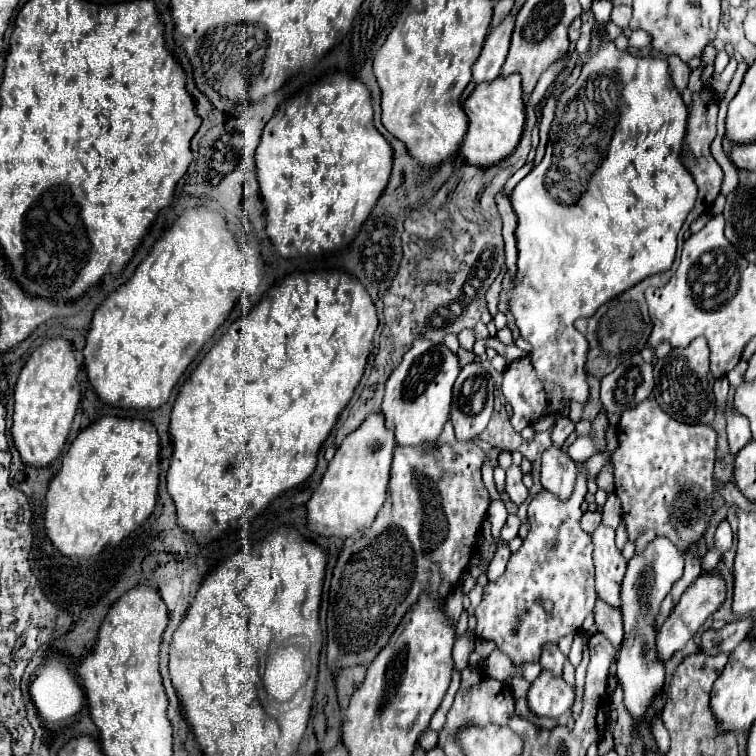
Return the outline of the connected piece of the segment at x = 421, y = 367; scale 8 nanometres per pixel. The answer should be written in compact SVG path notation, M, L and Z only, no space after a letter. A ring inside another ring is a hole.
M426 338L414 340L412 348L404 354L400 366L390 374L382 402L386 428L394 432L398 444L418 446L422 442L436 442L450 414L452 386L458 374L458 356L452 354L444 344L434 344Z

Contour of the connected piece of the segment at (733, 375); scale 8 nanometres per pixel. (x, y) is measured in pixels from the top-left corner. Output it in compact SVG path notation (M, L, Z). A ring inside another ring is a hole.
M740 360L738 362L738 366L728 374L728 380L730 380L730 386L734 386L734 388L738 388L742 382L744 382L744 374L746 374L746 368L748 368L748 364L744 362L744 360Z

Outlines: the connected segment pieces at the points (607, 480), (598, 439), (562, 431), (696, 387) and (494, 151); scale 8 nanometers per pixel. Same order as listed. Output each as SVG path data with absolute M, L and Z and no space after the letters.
M608 462L604 468L602 468L602 472L600 472L600 476L598 476L598 486L604 490L604 492L612 492L614 490L614 468L612 468L612 462Z
M604 410L598 412L598 416L592 420L592 438L594 444L598 446L598 450L602 450L602 446L606 446L606 426L608 426L608 414Z
M556 416L556 424L554 424L554 432L552 432L554 446L564 446L566 440L570 438L570 434L574 434L574 422L570 418Z
M696 338L686 348L672 348L668 356L654 360L654 400L666 414L686 424L712 424L714 420L714 376L708 368L706 338Z
M518 74L498 76L494 82L476 84L474 92L464 102L464 112L468 116L468 130L464 134L460 152L474 166L492 166L512 154L518 146L522 130L524 130L524 94L522 94L522 78Z

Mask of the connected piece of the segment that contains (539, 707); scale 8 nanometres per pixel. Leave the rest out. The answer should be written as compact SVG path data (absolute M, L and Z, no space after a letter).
M542 670L542 674L532 682L528 690L528 706L536 716L558 718L574 708L576 688L566 684L562 676Z

